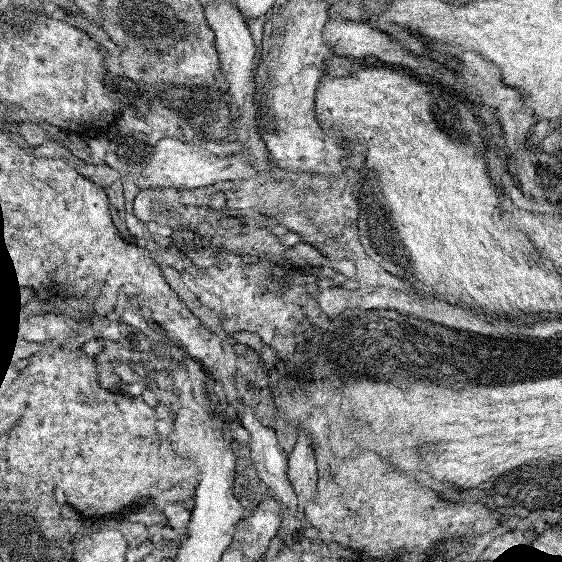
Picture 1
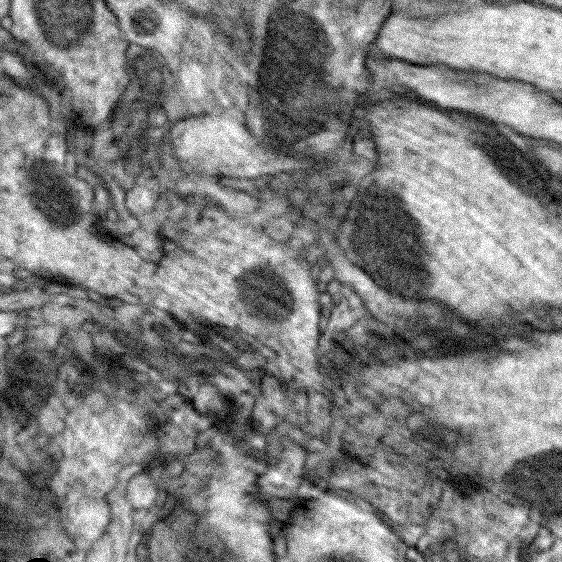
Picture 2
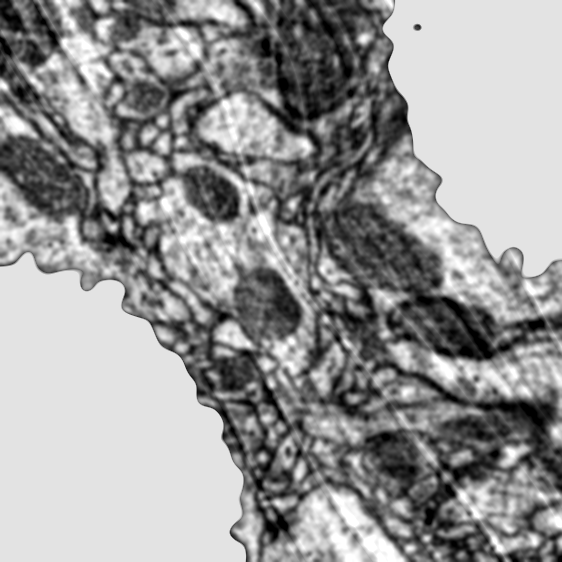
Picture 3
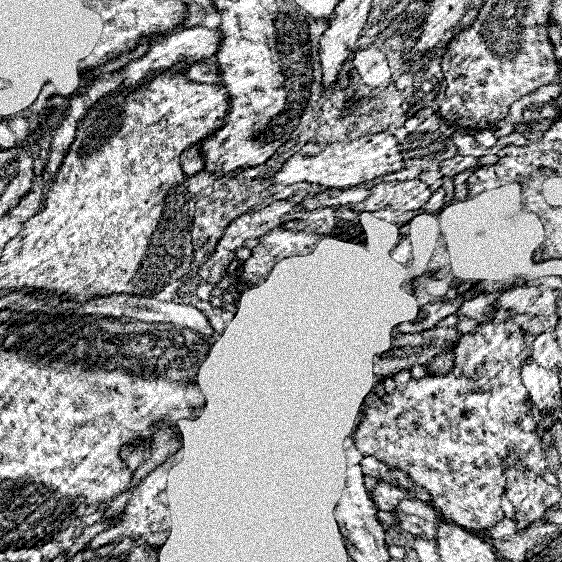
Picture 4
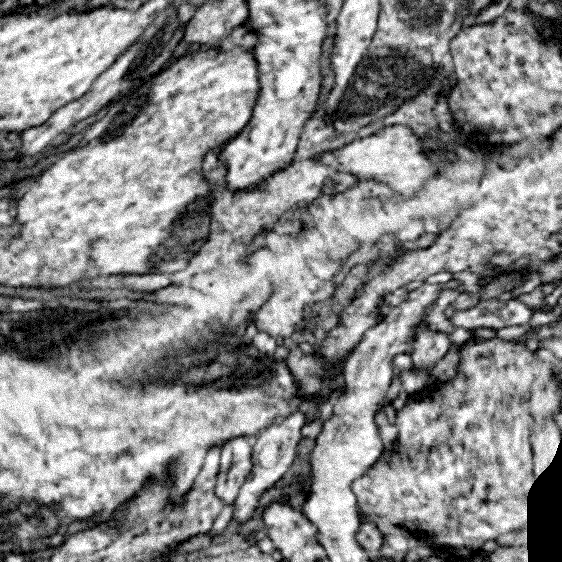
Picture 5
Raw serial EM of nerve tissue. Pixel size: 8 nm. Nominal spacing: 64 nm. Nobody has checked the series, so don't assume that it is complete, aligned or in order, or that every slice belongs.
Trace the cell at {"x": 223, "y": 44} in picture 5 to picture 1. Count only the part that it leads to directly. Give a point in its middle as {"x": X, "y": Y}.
{"x": 336, "y": 66}

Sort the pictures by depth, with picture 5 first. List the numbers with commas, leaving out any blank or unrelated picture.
5, 1, 4, 2, 3

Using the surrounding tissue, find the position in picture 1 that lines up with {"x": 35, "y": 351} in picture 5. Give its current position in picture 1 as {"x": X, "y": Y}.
{"x": 546, "y": 371}

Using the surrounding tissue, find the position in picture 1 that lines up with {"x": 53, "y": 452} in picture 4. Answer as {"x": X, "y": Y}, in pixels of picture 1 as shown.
{"x": 521, "y": 439}

